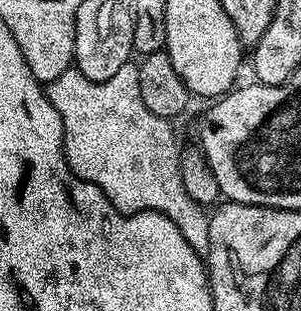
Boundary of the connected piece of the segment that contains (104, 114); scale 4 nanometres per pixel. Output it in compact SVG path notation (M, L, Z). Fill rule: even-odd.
M136 65L119 68L119 72L115 72L115 76L106 82L87 80L87 76L71 68L54 82L48 83L47 93L49 105L56 112L65 133L65 161L74 174L79 175L82 182L90 182L102 190L120 214L138 214L144 210L165 214L181 229L187 244L191 244L197 254L208 255L211 244L210 211L187 196L181 179L179 149L173 139L174 123L170 119L155 116L155 112L143 104L143 96L139 96L139 72Z

